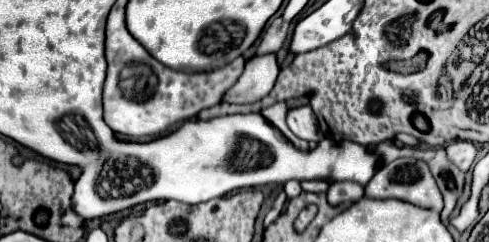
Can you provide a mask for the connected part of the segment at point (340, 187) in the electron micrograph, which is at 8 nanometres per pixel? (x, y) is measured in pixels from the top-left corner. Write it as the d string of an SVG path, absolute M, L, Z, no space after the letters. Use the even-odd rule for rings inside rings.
M335 181L329 185L329 191L327 191L327 201L331 205L339 205L339 203L345 203L345 201L359 201L361 197L365 195L363 187L353 183L353 181Z

